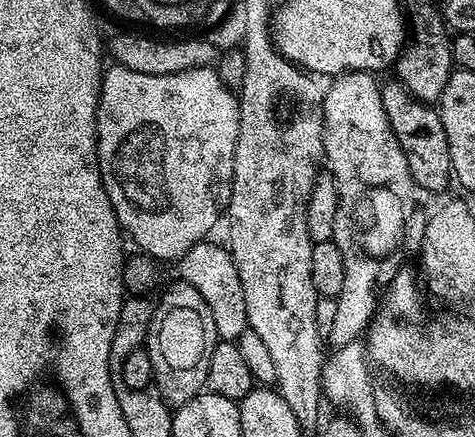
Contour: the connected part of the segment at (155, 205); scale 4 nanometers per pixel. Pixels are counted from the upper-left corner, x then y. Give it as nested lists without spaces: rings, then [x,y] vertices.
[[[118,66],[104,71],[97,106],[99,173],[120,229],[140,253],[155,262],[178,262],[191,247],[211,236],[215,223],[224,219],[231,197],[238,133],[236,93],[221,82],[214,67],[190,68],[177,74],[137,74],[137,70]]]

